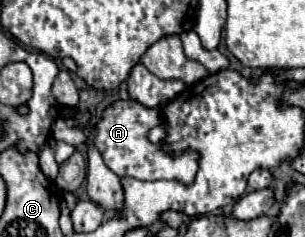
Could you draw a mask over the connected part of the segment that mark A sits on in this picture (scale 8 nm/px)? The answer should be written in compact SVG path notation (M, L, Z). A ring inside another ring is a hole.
M117 99L103 113L93 127L93 145L99 149L105 165L119 177L133 177L141 181L173 179L183 185L191 185L199 165L197 151L173 153L165 151L161 143L151 143L147 139L149 131L161 123L161 111L141 105L133 99Z

